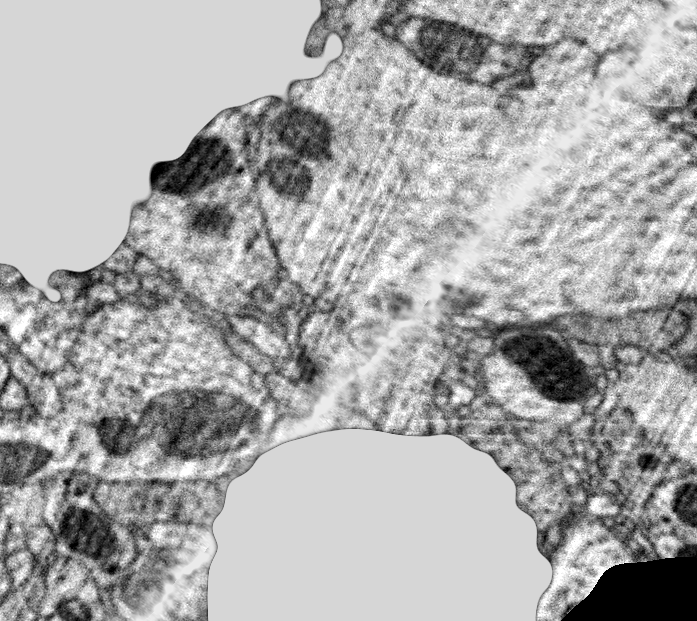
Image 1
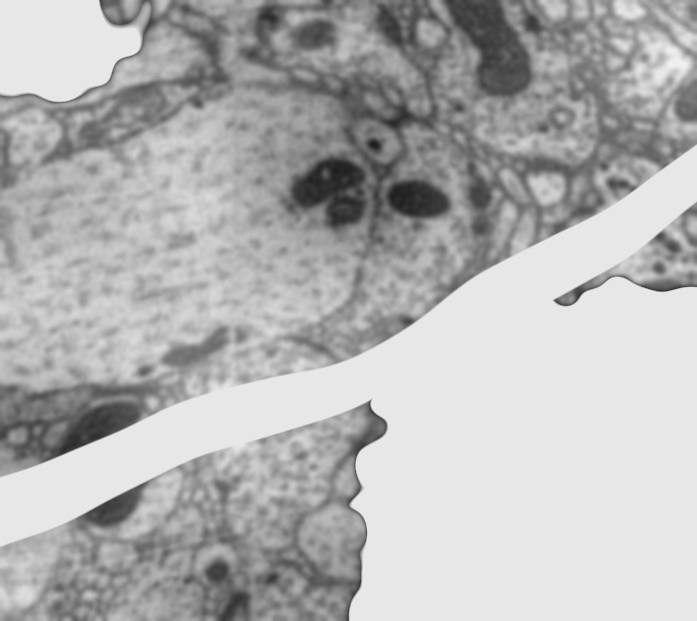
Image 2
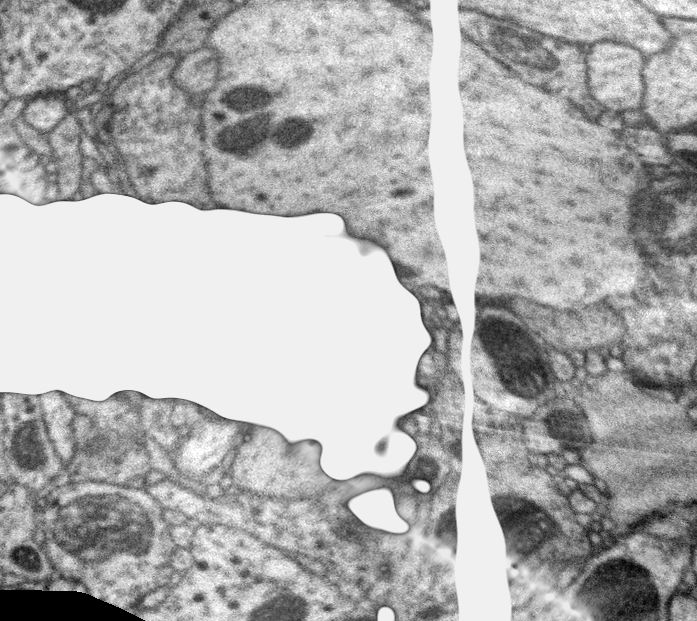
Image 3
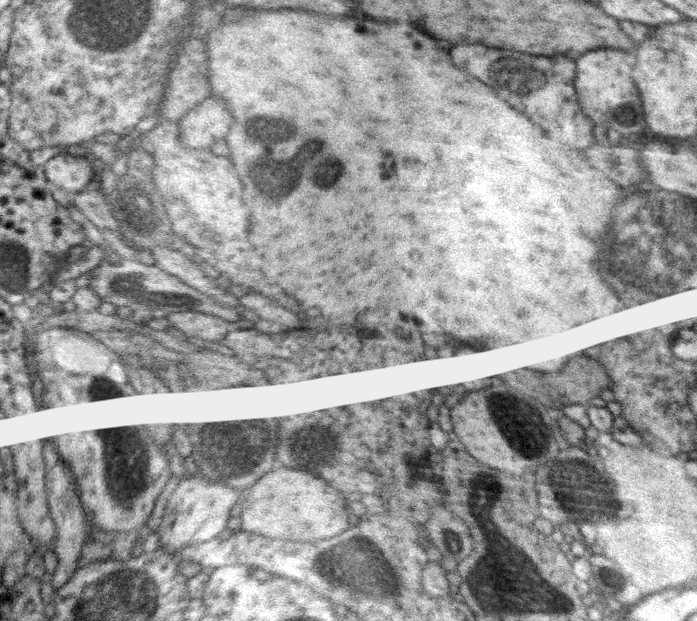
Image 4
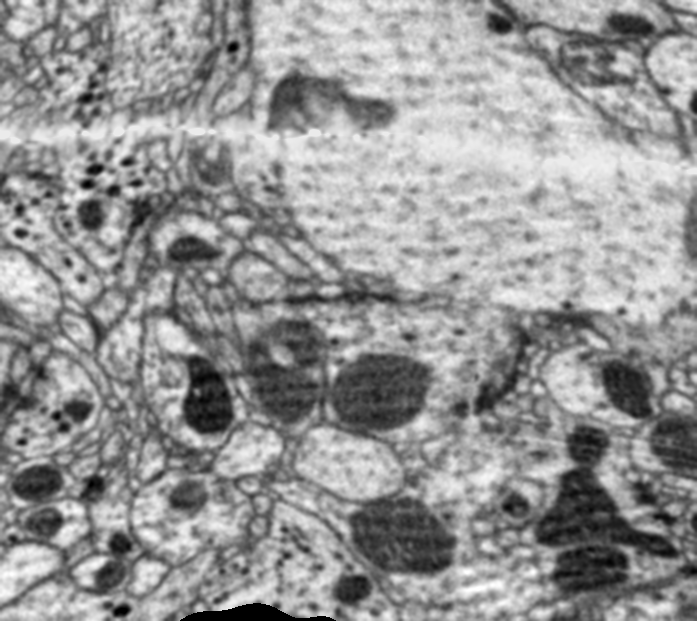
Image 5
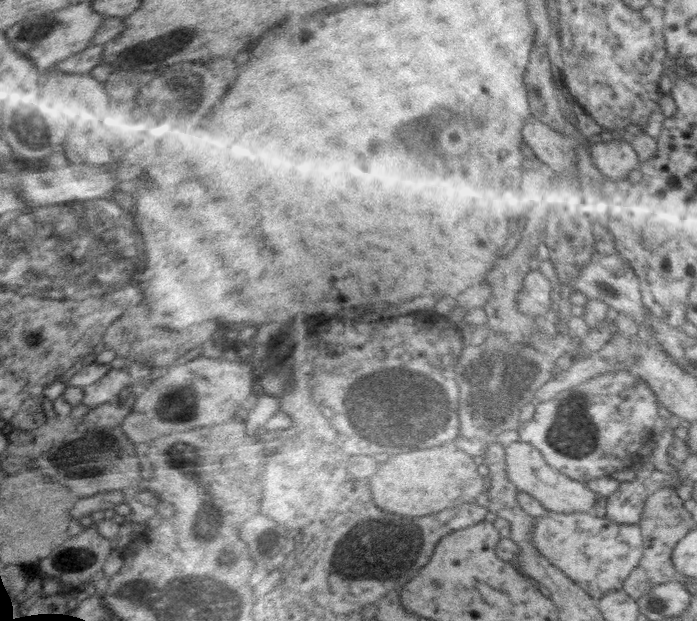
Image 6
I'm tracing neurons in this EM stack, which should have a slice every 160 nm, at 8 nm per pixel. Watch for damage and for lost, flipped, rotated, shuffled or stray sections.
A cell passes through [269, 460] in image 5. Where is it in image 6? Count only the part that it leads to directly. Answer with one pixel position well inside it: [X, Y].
[558, 494]

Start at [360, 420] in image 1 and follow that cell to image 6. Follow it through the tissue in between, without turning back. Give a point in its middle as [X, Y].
[417, 483]

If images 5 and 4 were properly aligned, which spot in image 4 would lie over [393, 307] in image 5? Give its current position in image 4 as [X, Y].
[318, 340]

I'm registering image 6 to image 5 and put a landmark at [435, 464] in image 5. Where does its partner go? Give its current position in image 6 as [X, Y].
[340, 476]

